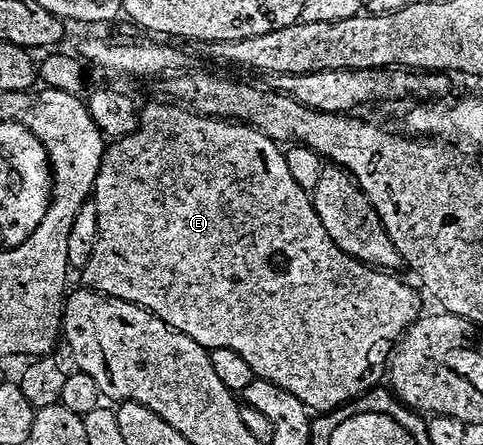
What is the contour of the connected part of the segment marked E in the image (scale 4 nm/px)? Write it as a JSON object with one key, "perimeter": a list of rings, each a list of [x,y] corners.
{"perimeter":[[[165,102],[169,103],[142,106],[137,130],[122,139],[112,140],[104,148],[91,196],[97,214],[99,237],[95,237],[95,253],[91,253],[91,261],[80,268],[79,275],[85,282],[82,284],[100,295],[131,301],[147,309],[168,327],[183,332],[201,347],[235,349],[235,353],[239,353],[239,357],[251,365],[256,378],[271,381],[271,385],[279,385],[279,389],[287,389],[287,393],[299,397],[299,401],[303,401],[310,412],[330,411],[348,399],[363,394],[370,387],[378,386],[386,374],[391,348],[422,314],[423,308],[416,293],[407,284],[391,276],[393,274],[360,263],[358,259],[344,255],[333,244],[331,237],[327,237],[327,229],[323,229],[315,213],[310,192],[295,185],[295,177],[291,177],[287,169],[284,150],[263,132],[246,123],[214,119],[212,115],[198,115],[196,111],[186,109],[176,102]]]}

